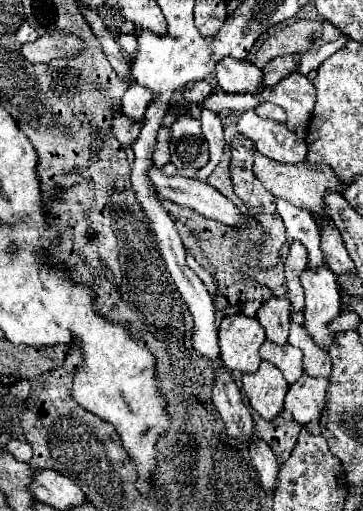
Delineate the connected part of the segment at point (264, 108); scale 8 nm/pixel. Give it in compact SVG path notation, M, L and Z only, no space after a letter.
M271 102L259 104L259 106L257 106L257 108L253 108L253 110L259 114L259 118L265 118L265 120L275 120L275 122L285 122L285 112L283 112L279 106L271 104Z

